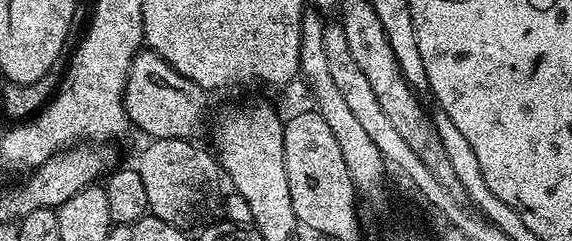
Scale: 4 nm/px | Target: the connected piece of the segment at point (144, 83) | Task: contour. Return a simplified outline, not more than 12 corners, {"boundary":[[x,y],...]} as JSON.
{"boundary":[[141,49],[124,89],[149,139],[195,139],[209,95]]}

